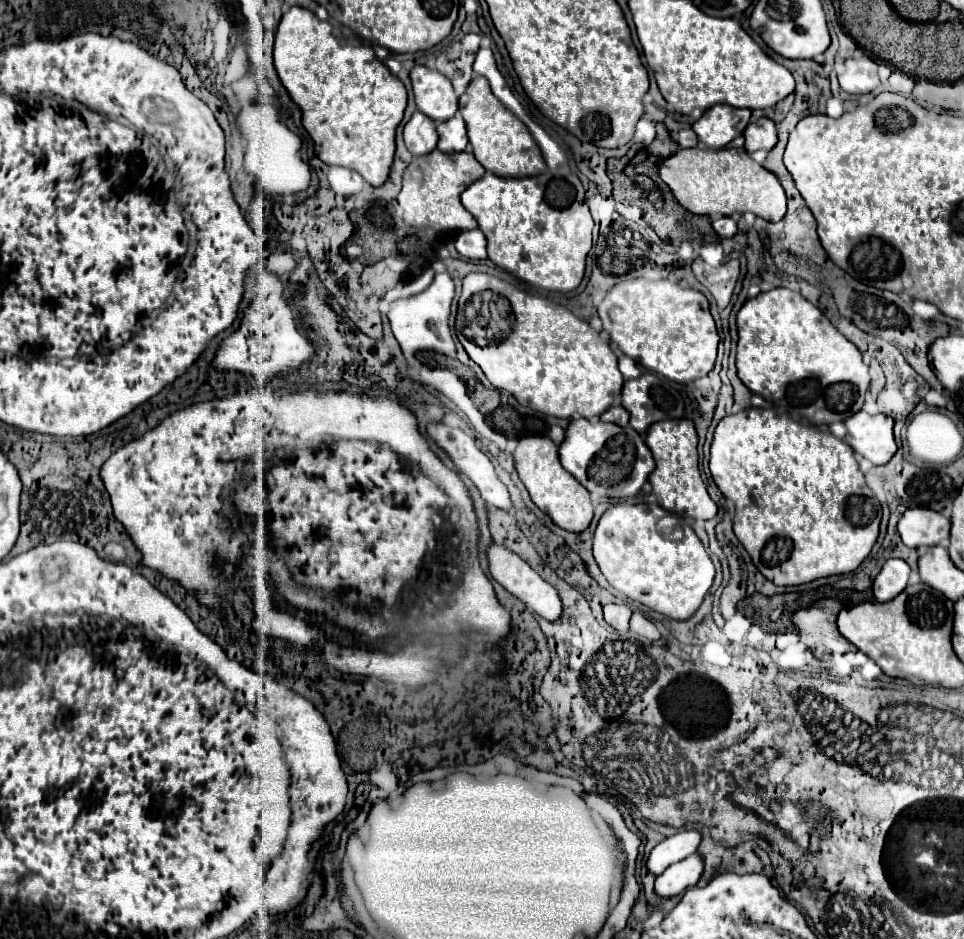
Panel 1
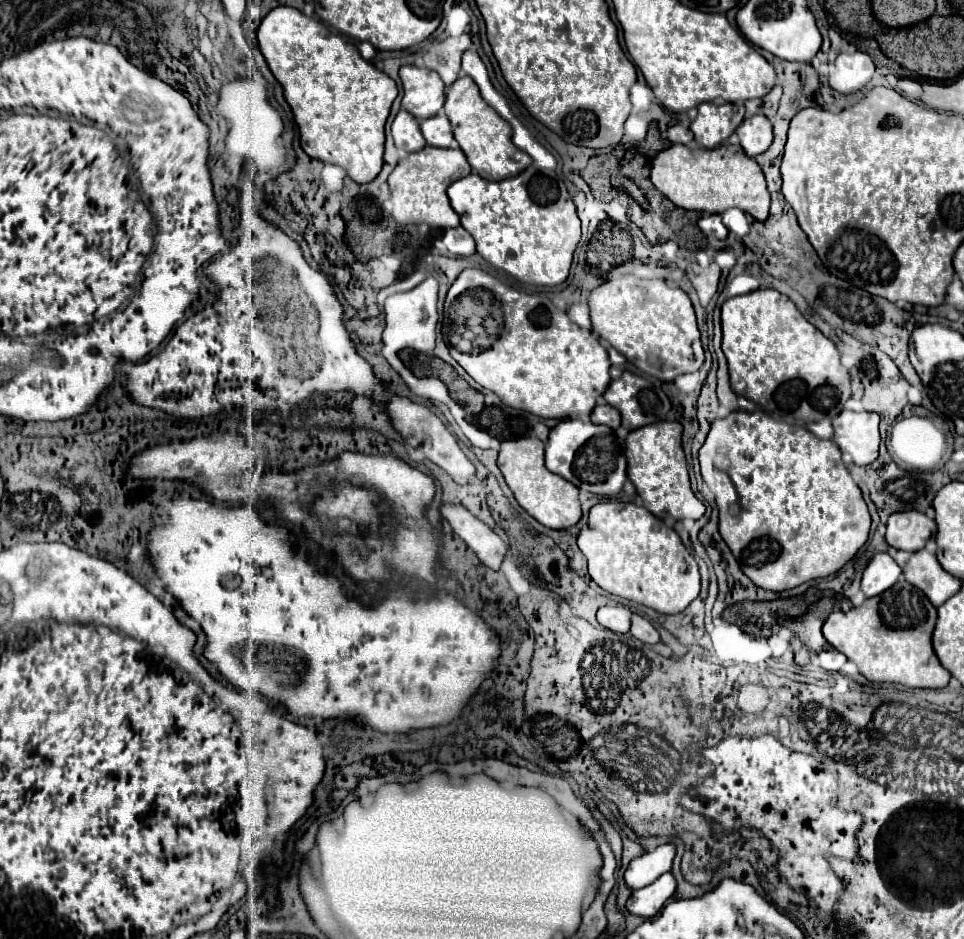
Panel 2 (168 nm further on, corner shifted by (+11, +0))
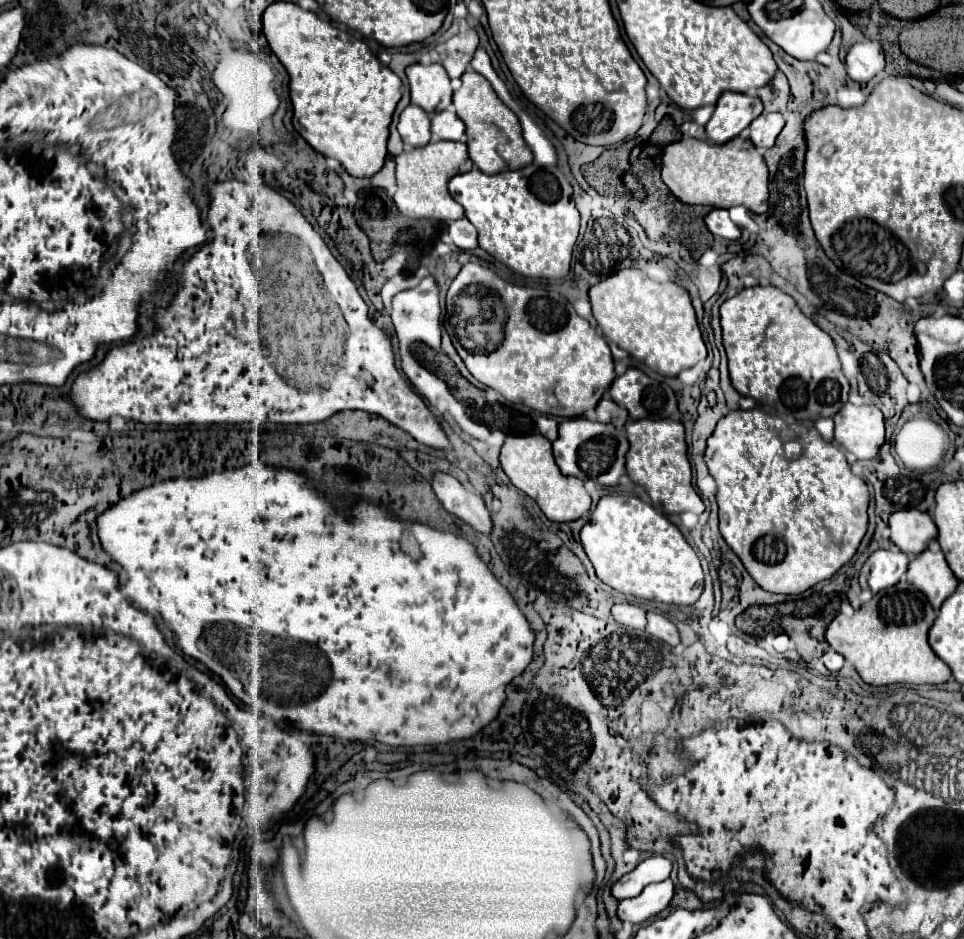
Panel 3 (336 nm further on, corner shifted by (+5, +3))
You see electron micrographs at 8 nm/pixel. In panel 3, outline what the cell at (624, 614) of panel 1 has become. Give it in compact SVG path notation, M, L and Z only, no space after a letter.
M615 604L611 608L611 614L617 622L629 626L629 628L645 628L645 610L633 604Z

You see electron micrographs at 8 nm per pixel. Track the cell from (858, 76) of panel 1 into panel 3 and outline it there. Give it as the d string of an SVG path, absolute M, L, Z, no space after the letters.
M865 40L849 48L845 58L845 70L853 82L865 84L883 68L885 68L885 56L879 42Z

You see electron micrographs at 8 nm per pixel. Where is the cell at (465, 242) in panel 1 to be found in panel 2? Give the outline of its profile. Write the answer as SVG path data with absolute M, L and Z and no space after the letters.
M463 227L447 229L443 233L443 243L453 255L459 255L459 257L469 257L475 253L475 241Z

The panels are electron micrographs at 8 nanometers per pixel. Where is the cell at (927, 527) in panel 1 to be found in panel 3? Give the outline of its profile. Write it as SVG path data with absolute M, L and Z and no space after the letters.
M901 510L889 518L891 540L905 554L919 554L937 538L937 526L927 512Z

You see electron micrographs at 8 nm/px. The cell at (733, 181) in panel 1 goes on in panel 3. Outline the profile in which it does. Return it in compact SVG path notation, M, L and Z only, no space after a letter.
M739 136L725 144L697 138L683 138L667 144L661 156L661 180L673 196L685 204L705 204L713 208L731 208L741 204L755 214L765 214L769 208L767 164L753 142Z

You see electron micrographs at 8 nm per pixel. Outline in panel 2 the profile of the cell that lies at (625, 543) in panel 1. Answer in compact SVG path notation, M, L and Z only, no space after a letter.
M603 501L603 503L597 503L597 505L591 507L591 511L589 511L587 527L583 527L583 529L579 531L579 535L577 535L577 545L579 545L579 549L583 551L583 555L587 557L591 579L593 579L601 589L605 589L605 591L611 593L611 595L623 597L623 599L627 599L627 601L641 603L641 605L651 607L651 609L655 609L655 611L659 611L659 613L681 613L681 611L699 595L699 567L697 567L693 555L685 549L685 545L681 543L681 539L679 539L679 535L675 533L675 529L673 529L673 527L667 527L659 517L651 515L645 507L639 507L639 505L635 505L635 503L621 503L621 501Z

